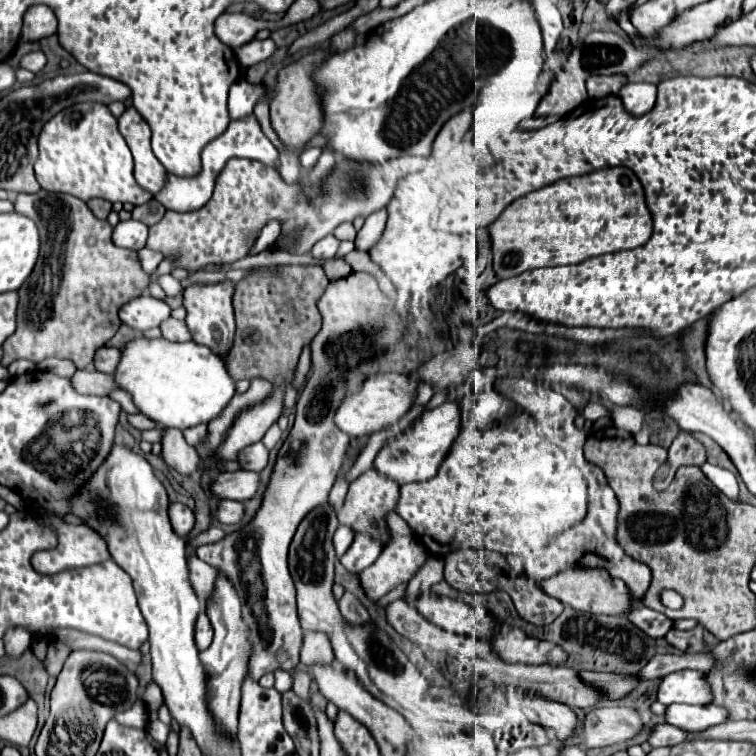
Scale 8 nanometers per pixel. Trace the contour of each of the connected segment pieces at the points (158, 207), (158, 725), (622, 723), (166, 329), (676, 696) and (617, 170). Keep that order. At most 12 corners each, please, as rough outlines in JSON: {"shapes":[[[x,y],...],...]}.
{"shapes":[[[155,198],[133,208],[133,218],[147,226],[157,224],[165,214]],[[161,720],[149,722],[149,734],[165,744],[169,728]],[[633,708],[585,714],[585,748],[619,744],[641,732]],[[167,318],[161,324],[163,338],[187,342],[193,338],[183,320]],[[697,670],[665,676],[661,704],[709,704],[711,690]],[[625,166],[557,180],[489,226],[493,270],[637,248],[653,220]]]}

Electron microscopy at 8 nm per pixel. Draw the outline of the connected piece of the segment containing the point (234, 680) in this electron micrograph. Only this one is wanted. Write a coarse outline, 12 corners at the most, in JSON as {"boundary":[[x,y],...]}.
{"boundary":[[217,572],[201,652],[209,708],[237,734],[237,698],[253,656],[239,594]]}

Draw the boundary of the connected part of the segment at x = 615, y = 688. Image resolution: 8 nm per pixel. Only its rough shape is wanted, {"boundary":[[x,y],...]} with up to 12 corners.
{"boundary":[[579,672],[585,682],[603,688],[607,698],[631,692],[637,678],[623,674]]}

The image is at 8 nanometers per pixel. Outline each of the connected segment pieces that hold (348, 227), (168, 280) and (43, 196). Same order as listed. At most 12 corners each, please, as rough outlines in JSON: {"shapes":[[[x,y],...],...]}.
{"shapes":[[[343,222],[333,232],[339,240],[355,240],[357,230]],[[161,276],[159,284],[167,296],[183,292],[181,280],[175,276]],[[19,194],[41,256],[1,366],[73,360],[149,284],[71,194]]]}

